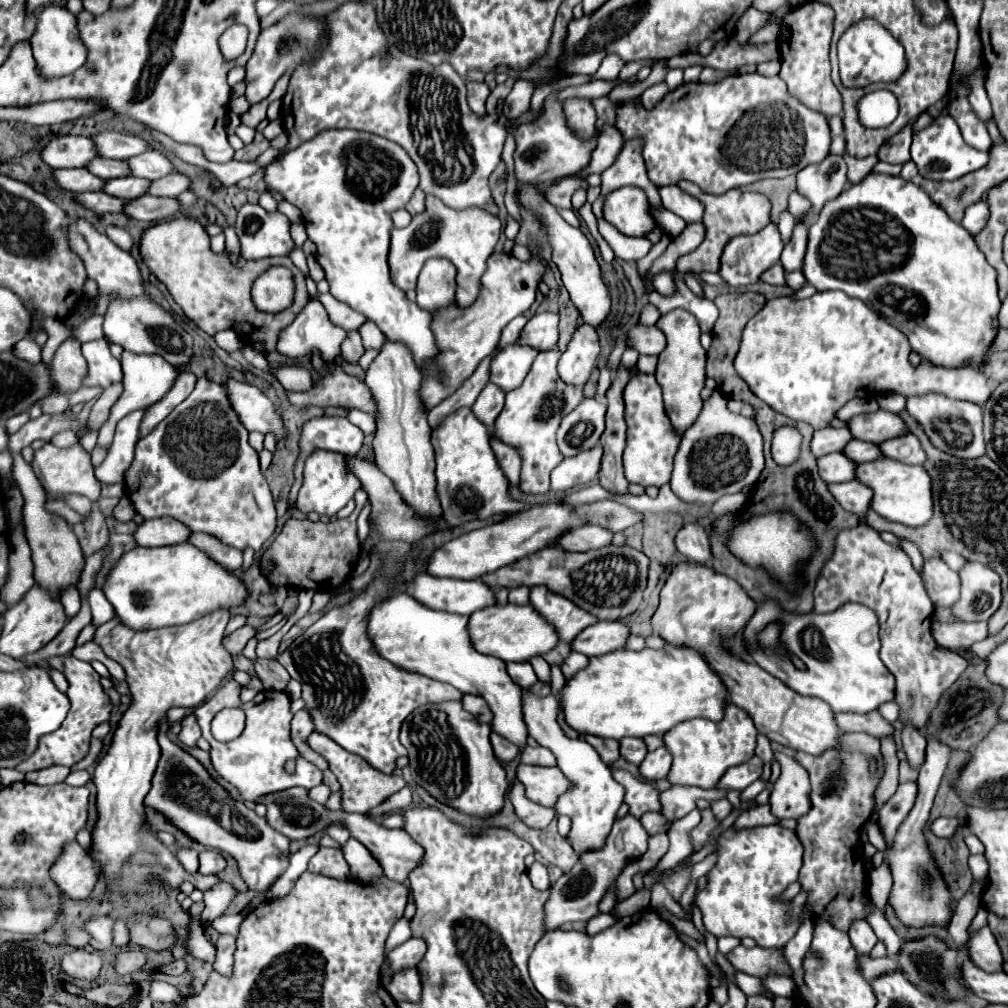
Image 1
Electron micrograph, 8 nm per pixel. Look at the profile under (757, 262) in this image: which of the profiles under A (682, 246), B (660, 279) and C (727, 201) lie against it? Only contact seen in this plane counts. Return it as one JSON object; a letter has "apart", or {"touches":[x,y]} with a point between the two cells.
{"A":"apart","B":"apart","C":{"touches":[736,236]}}

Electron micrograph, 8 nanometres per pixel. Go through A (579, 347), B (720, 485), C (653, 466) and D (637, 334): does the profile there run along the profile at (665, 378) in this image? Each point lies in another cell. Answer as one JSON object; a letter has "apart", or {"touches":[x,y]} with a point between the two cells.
{"A":"apart","B":{"touches":[695,419]},"C":{"touches":[664,408]},"D":{"touches":[665,338]}}

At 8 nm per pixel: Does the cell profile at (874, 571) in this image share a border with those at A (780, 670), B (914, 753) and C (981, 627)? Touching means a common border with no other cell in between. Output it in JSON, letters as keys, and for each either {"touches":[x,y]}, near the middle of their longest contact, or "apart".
{"A":{"touches":[878,636]},"B":{"touches":[910,723]},"C":{"touches":[938,641]}}

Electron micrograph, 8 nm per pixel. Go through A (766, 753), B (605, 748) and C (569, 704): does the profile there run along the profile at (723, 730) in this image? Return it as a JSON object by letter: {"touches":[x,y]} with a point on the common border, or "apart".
{"A":{"touches":[755,743]},"B":"apart","C":{"touches":[699,717]}}

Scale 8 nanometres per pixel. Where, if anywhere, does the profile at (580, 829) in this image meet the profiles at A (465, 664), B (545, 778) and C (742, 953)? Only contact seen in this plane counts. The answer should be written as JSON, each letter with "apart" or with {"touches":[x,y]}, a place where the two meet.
{"A":{"touches":[520,697]},"B":{"touches":[568,779]},"C":"apart"}

